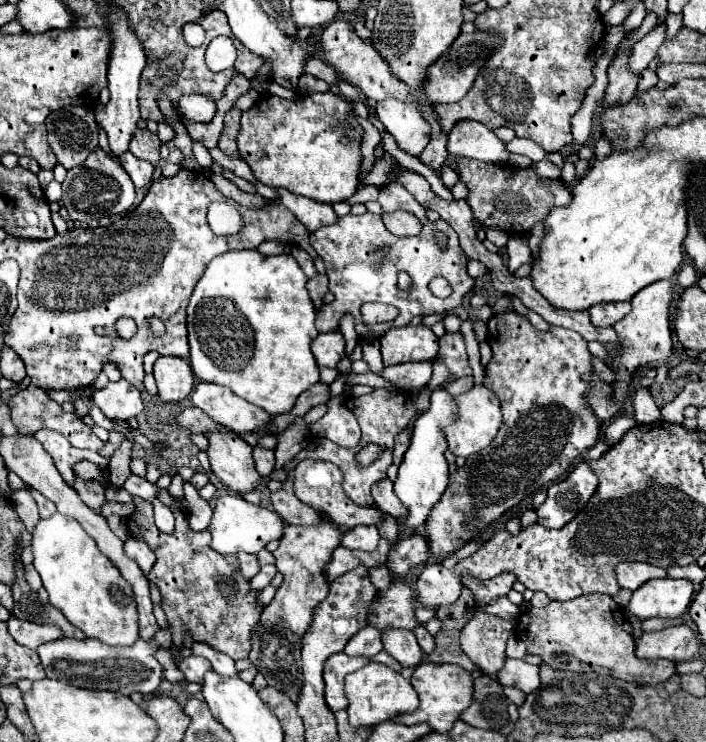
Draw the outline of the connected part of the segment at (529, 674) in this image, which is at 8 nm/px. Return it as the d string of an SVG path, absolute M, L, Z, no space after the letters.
M507 657L503 669L497 673L497 679L501 685L511 685L525 693L531 693L539 687L539 667L529 665L521 659Z

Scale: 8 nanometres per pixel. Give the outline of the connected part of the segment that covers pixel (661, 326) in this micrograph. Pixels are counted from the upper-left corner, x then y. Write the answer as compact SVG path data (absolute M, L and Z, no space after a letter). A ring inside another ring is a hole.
M655 281L647 287L643 287L633 299L633 309L629 315L625 315L619 323L615 323L615 331L619 333L621 339L621 351L613 357L613 371L617 373L617 381L613 383L615 389L615 399L625 399L627 389L629 389L629 379L633 377L635 369L645 365L645 363L655 363L655 361L665 361L671 355L671 303L673 303L675 291L673 291L673 281Z

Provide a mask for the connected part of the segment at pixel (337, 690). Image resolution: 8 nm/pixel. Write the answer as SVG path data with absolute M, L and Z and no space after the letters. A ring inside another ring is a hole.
M343 651L331 655L325 661L325 671L323 671L325 701L327 701L327 705L329 705L329 709L333 713L347 707L347 699L345 699L345 693L343 693L343 679L345 679L345 675L353 673L355 669L363 667L365 663L369 663L369 659L349 657Z

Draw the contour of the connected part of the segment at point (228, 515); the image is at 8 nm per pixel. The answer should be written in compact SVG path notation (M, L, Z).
M223 495L215 501L209 533L211 533L211 549L215 549L217 553L223 553L223 555L235 555L239 551L259 553L269 541L281 539L283 521L275 511L253 505L239 495Z

